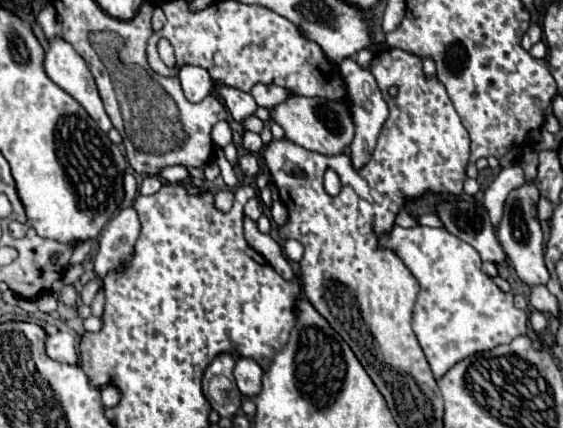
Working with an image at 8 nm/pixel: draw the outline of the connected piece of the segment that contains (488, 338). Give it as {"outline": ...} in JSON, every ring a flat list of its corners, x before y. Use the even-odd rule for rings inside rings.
{"outline":[[395,224,379,236,379,248,393,250,421,286,413,310,413,332,435,378,441,378,451,366,475,352,509,344,513,338,527,334,527,312,515,308,513,294,503,292,481,270,477,250,445,228,401,228]]}

